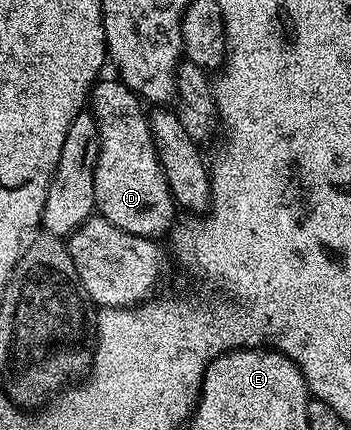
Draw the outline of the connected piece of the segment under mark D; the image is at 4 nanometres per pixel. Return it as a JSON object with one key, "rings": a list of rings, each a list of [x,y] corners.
{"rings":[[[119,78],[111,79],[97,80],[90,93],[90,111],[96,119],[100,139],[94,170],[95,211],[118,226],[118,230],[126,230],[126,234],[160,238],[163,232],[165,235],[171,229],[178,209],[158,162],[148,125],[149,113],[144,112],[145,105],[136,93]]]}

